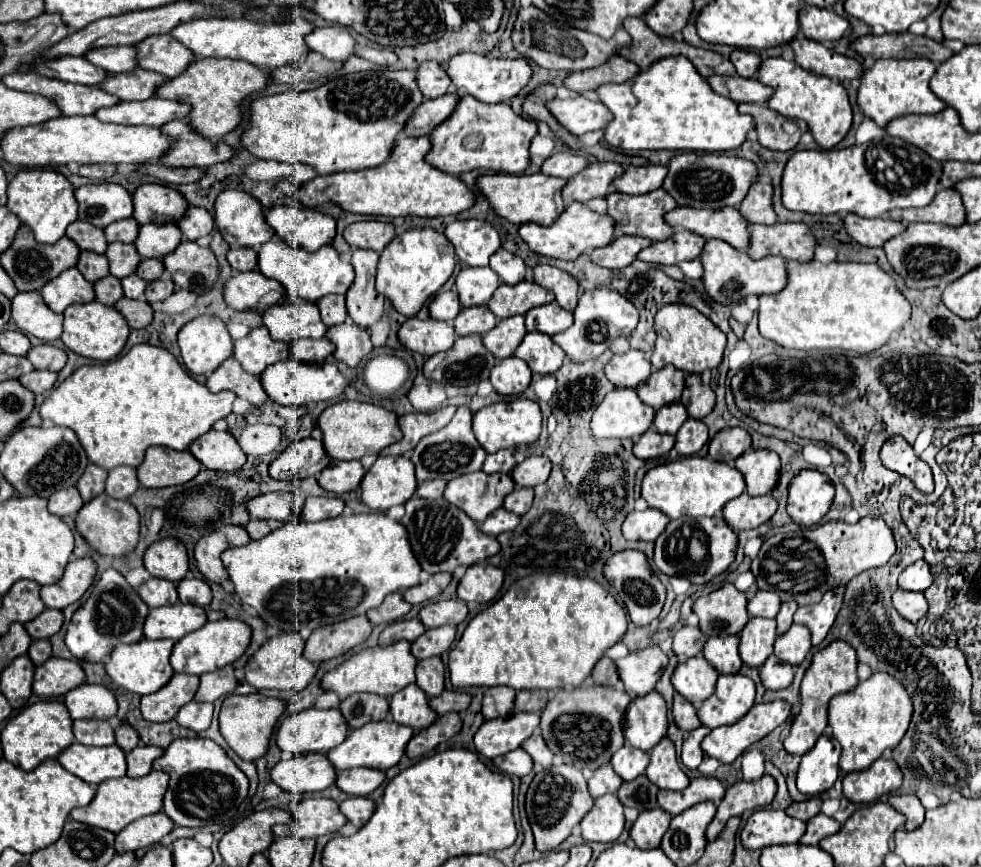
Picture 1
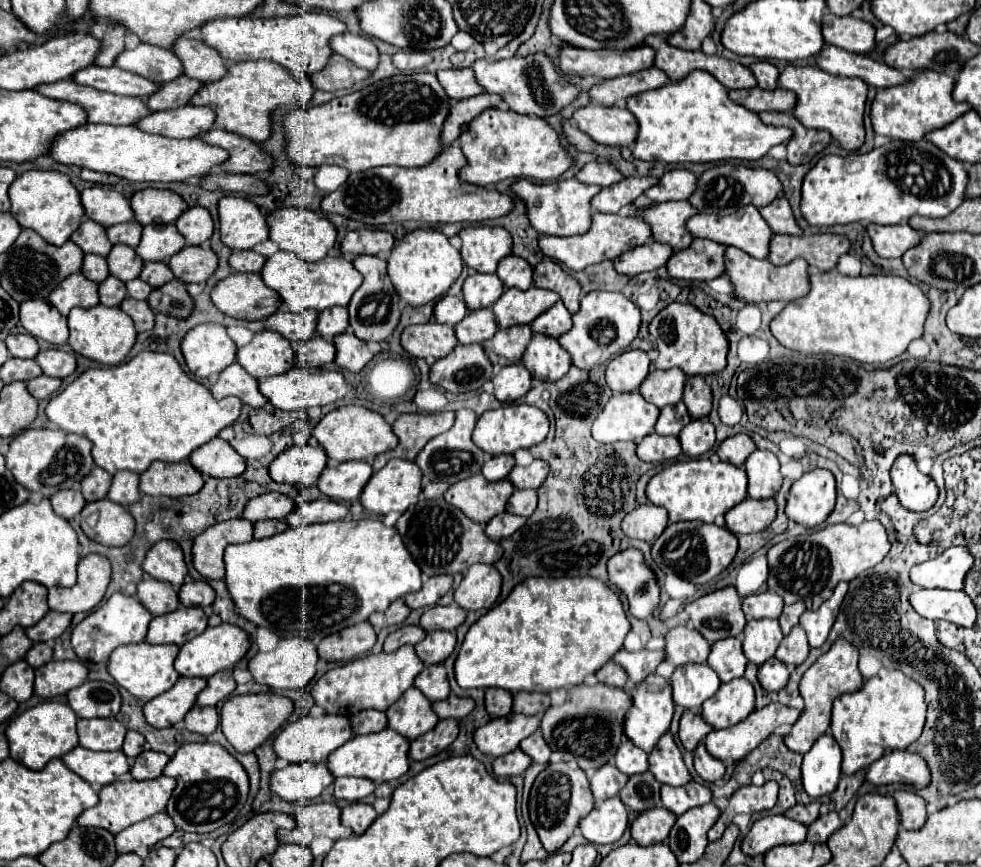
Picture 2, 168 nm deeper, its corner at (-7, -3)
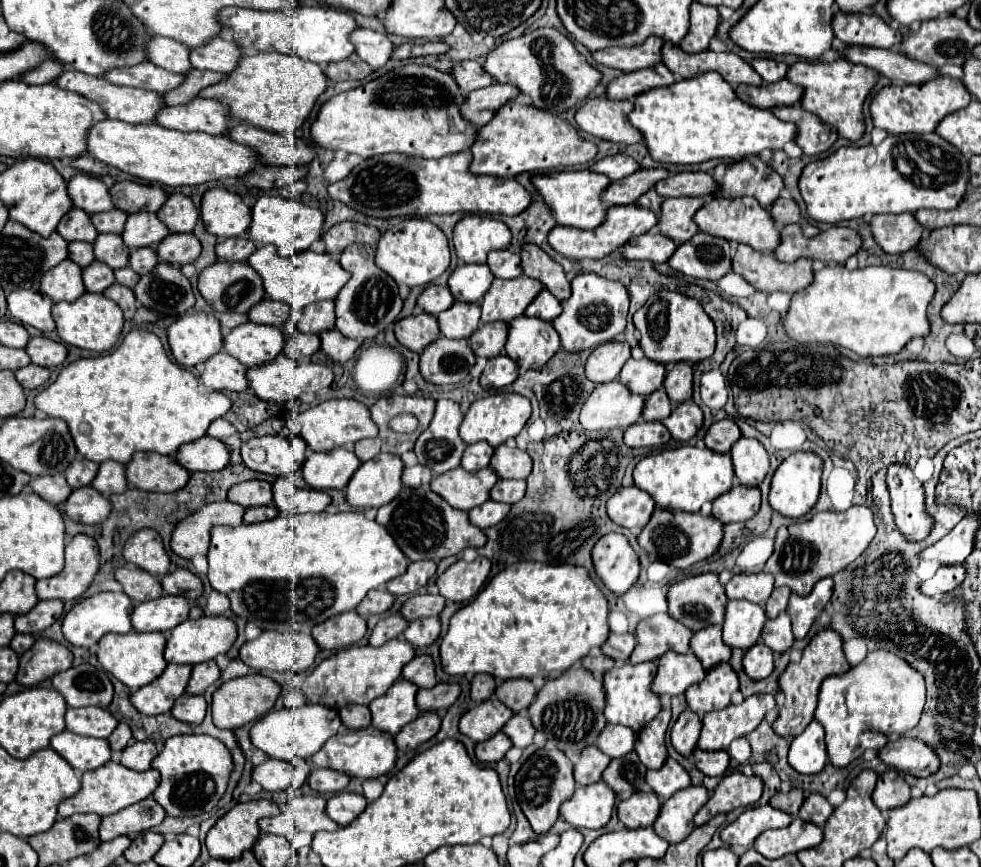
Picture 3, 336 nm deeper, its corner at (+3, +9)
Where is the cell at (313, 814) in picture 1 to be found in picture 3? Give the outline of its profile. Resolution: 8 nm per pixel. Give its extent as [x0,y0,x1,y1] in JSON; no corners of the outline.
[259,796,339,836]

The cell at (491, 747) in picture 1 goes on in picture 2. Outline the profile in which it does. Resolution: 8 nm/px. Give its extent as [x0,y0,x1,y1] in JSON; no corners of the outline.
[473,714,541,758]

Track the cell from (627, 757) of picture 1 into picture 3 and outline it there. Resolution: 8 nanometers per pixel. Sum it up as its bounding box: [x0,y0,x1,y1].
[595,724,637,758]

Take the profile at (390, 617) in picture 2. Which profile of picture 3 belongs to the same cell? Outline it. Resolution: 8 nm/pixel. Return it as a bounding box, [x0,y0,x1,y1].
[367,590,393,614]

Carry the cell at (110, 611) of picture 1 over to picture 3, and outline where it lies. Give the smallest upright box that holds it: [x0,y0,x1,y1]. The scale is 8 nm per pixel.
[63,592,133,648]

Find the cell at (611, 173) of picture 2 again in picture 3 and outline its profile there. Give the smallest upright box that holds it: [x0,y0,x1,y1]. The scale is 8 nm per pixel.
[591,154,641,180]

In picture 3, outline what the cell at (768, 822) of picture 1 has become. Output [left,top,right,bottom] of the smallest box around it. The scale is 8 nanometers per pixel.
[721,806,791,846]

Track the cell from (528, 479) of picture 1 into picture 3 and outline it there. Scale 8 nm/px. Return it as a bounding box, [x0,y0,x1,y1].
[491,444,531,478]

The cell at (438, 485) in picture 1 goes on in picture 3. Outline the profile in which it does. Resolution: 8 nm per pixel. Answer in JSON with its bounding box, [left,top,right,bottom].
[401,464,433,488]

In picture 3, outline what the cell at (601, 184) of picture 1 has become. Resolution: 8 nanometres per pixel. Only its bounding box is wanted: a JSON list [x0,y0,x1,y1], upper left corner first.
[603,168,669,206]

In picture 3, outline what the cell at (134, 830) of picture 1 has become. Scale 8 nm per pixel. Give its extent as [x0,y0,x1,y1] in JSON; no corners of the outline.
[99,796,165,842]

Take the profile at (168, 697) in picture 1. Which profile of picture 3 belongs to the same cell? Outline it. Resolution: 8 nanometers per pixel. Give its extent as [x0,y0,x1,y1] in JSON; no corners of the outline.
[131,664,189,716]

